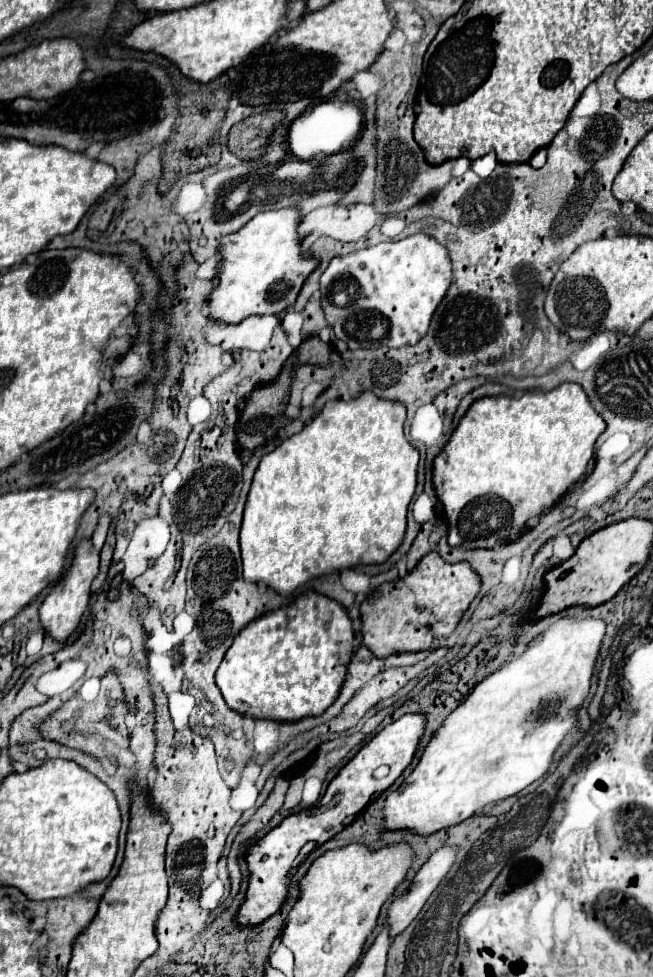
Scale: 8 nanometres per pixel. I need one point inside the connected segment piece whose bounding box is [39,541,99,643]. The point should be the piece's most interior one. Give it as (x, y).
(61, 612)

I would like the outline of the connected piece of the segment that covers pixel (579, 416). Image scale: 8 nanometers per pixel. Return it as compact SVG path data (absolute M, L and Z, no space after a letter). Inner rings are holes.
M561 383L551 391L527 391L521 397L499 395L477 399L433 463L433 485L449 523L449 545L497 549L503 543L517 541L529 531L529 519L551 509L587 475L587 465L595 453L595 441L605 429L607 423L593 409L583 387L575 383Z

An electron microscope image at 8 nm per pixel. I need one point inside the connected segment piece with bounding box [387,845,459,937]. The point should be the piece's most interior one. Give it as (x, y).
(403, 910)

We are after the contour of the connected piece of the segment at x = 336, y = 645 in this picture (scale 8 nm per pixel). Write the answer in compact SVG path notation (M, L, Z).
M305 593L289 607L249 623L217 669L217 687L227 707L253 719L299 721L317 717L339 697L351 661L355 633L345 609L323 595Z

